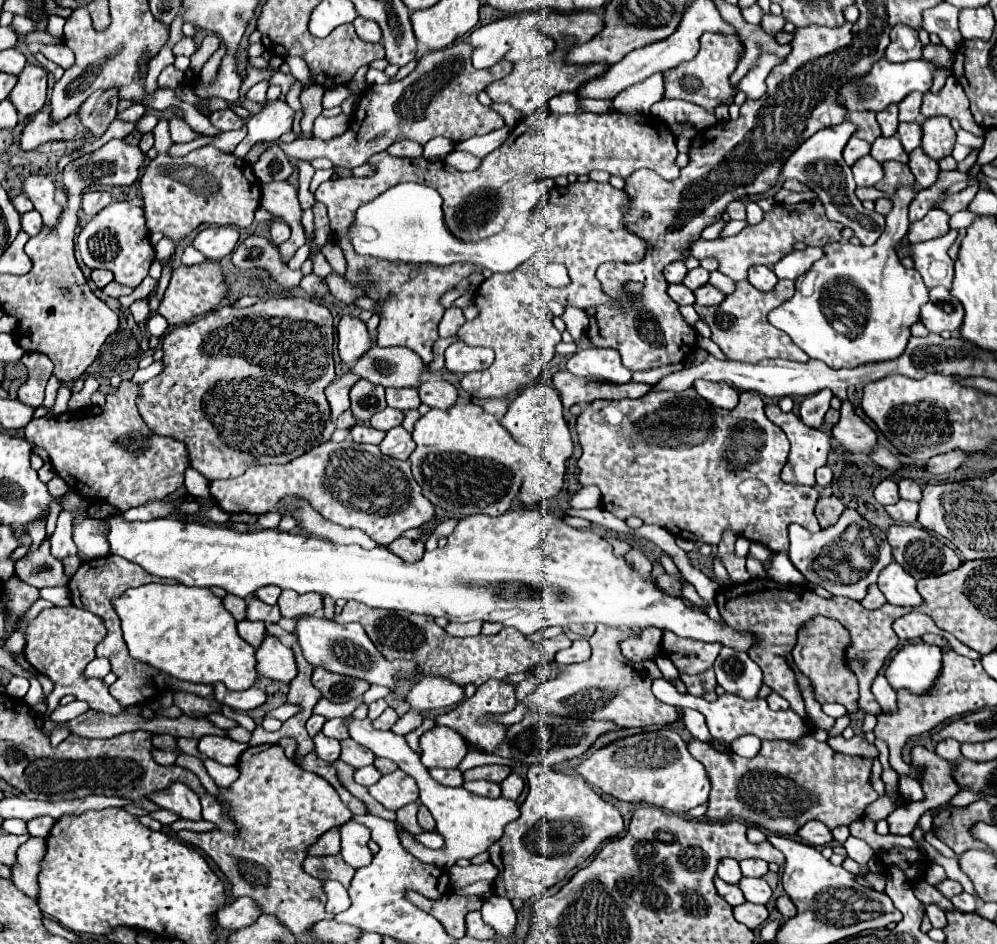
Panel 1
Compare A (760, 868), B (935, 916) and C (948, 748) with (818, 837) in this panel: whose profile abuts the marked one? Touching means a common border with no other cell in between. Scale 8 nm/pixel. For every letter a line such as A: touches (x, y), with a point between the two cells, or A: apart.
A: apart
B: apart
C: apart

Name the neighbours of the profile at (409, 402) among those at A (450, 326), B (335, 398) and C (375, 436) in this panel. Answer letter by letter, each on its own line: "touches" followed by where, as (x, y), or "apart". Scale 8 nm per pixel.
A: apart
B: apart
C: apart

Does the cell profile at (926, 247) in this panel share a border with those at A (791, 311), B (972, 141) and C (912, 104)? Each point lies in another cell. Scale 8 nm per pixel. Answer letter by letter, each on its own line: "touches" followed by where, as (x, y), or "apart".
A: touches (922, 278)
B: apart
C: apart

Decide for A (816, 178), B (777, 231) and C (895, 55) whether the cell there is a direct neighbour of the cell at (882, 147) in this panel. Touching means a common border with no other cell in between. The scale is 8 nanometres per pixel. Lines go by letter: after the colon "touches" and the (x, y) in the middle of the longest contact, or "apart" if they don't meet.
A: apart
B: apart
C: apart

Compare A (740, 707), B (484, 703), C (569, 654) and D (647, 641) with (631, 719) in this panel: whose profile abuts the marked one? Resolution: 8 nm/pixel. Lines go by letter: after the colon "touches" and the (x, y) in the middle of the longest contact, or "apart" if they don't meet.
A: touches (661, 700)
B: touches (505, 712)
C: touches (583, 660)
D: touches (624, 641)

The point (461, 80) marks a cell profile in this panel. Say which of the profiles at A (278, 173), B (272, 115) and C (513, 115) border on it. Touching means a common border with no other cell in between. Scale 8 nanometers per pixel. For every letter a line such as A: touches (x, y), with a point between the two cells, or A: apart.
A: touches (268, 147)
B: touches (258, 143)
C: touches (498, 114)

